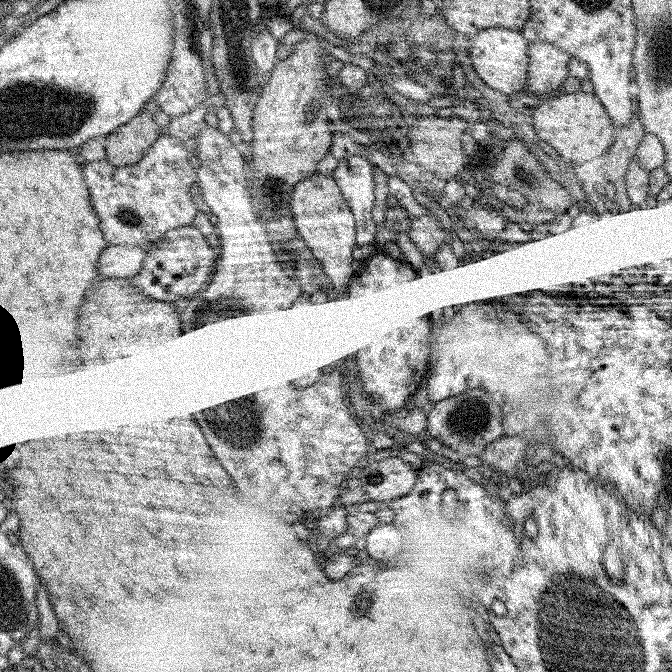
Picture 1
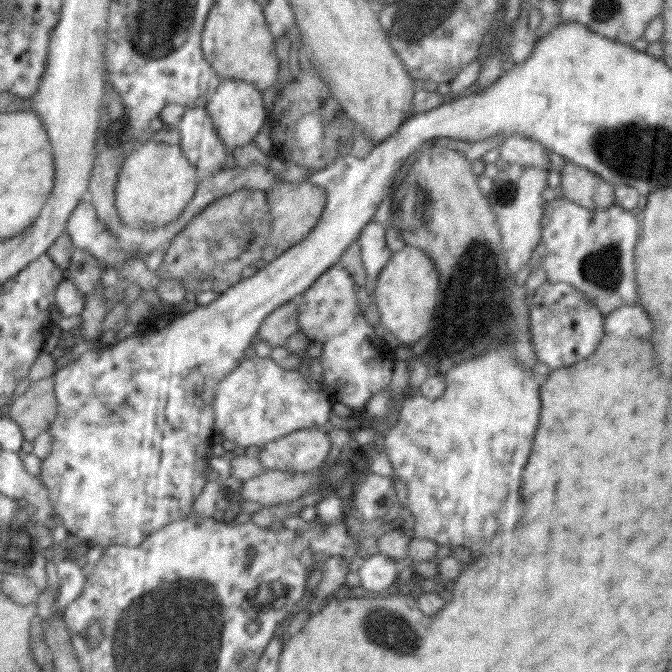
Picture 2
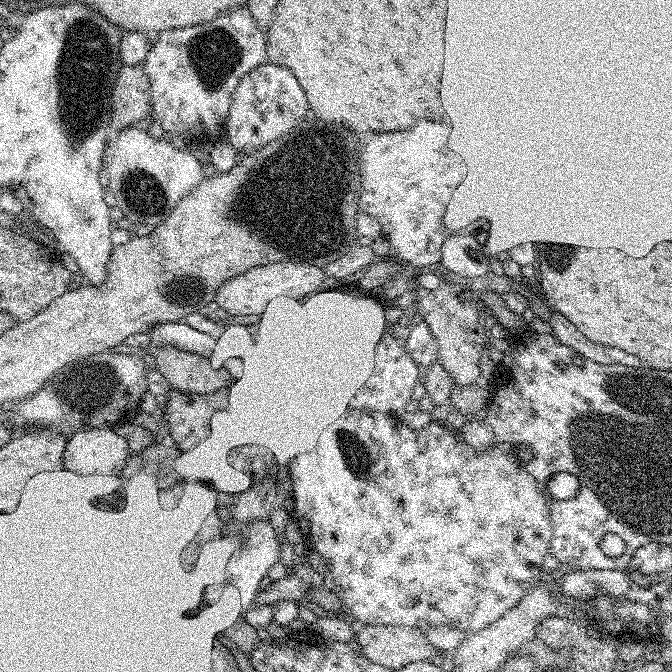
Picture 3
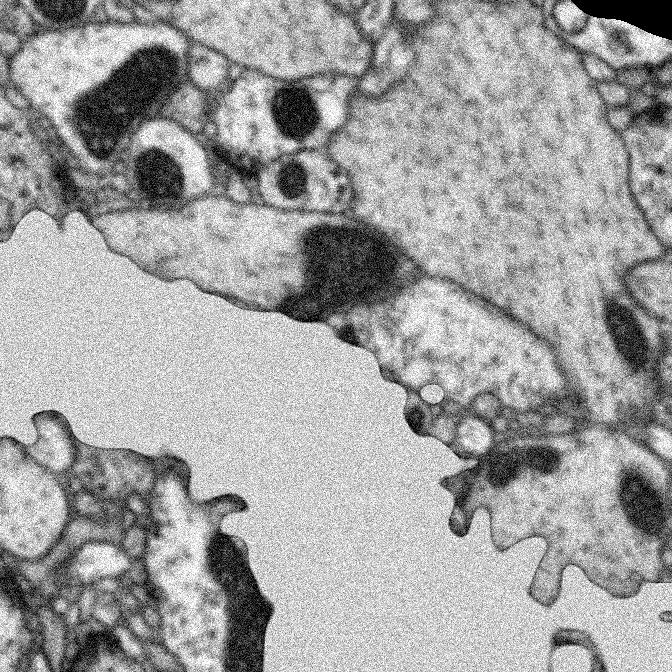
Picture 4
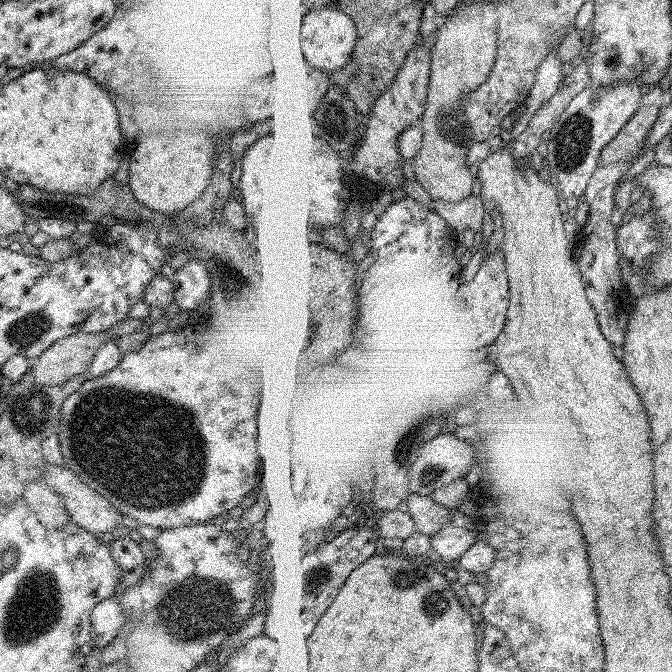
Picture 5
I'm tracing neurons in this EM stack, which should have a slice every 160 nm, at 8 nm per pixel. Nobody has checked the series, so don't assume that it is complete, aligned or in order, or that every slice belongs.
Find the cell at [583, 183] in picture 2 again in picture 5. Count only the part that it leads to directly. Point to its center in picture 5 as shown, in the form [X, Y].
[625, 146]

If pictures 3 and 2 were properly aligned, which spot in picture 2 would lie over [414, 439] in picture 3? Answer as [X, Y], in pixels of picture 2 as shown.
[209, 445]

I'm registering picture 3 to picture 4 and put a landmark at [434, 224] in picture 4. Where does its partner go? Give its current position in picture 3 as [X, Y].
[381, 87]

